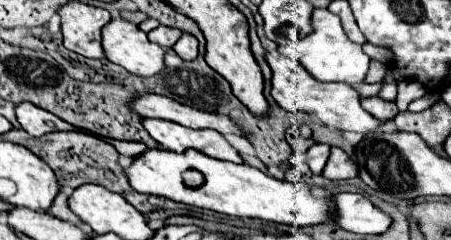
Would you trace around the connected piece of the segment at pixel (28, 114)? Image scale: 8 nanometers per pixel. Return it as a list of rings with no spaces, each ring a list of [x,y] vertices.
[[[28,101],[16,105],[16,117],[18,117],[18,123],[22,125],[22,129],[28,131],[28,135],[32,135],[32,137],[42,137],[44,133],[52,131],[52,127],[48,127],[46,121],[54,123],[54,131],[68,131],[70,129],[70,123],[58,119],[56,115],[52,115],[52,113],[40,109]]]

